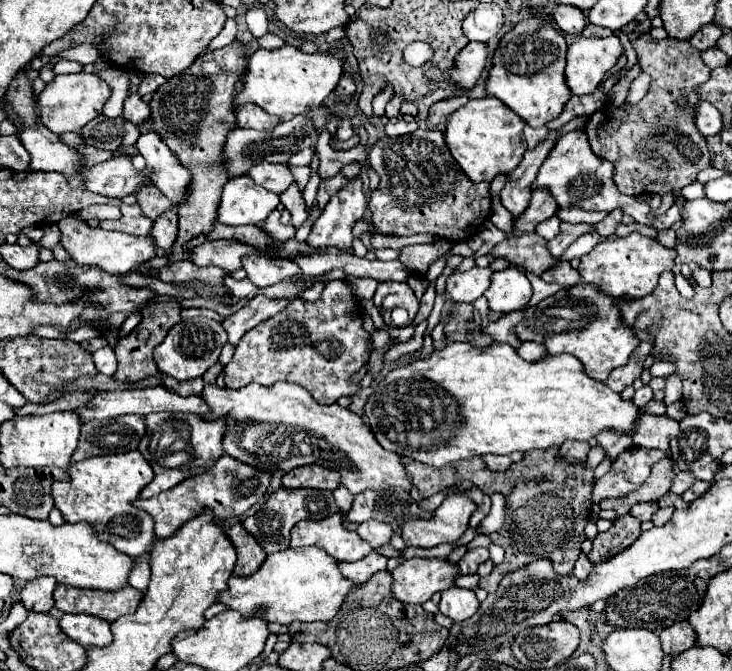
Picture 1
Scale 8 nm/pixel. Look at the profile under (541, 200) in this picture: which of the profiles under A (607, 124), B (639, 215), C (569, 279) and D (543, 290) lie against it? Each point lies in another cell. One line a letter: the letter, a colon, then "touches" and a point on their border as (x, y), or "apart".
A: apart
B: touches (550, 194)
C: apart
D: apart

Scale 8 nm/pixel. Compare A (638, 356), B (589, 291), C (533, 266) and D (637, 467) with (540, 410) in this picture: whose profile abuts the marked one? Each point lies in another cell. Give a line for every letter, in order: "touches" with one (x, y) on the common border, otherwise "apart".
A: touches (611, 388)
B: touches (580, 362)
C: apart
D: touches (652, 448)

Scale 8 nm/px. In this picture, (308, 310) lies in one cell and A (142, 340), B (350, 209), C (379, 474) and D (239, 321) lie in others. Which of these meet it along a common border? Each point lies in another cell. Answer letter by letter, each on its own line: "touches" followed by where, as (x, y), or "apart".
A: apart
B: apart
C: touches (277, 382)
D: touches (262, 321)

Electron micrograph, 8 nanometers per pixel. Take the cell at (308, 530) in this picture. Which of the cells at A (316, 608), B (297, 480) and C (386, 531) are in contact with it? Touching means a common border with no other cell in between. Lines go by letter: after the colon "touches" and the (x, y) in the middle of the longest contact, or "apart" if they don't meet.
A: touches (318, 548)
B: apart
C: touches (364, 539)

